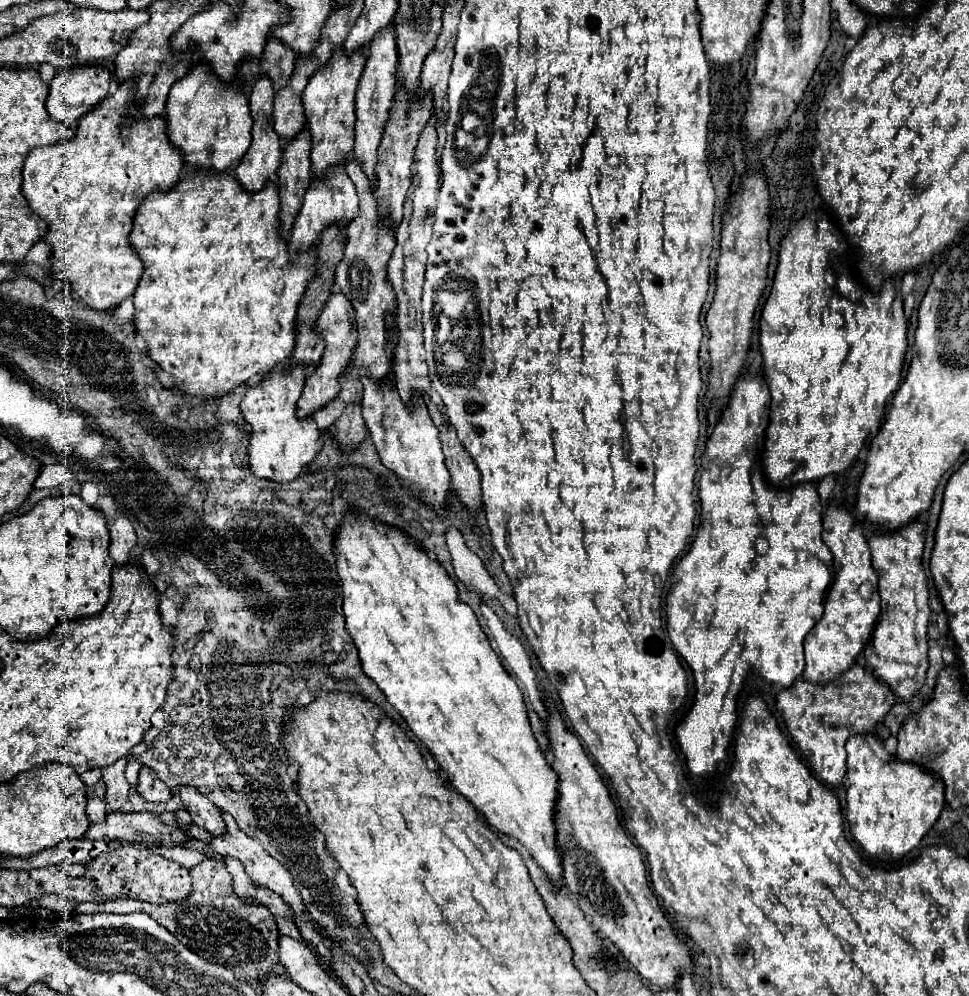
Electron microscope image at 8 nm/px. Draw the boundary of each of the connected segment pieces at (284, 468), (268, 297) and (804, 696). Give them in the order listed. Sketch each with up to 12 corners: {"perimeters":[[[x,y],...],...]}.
{"perimeters":[[[303,368],[249,386],[249,468],[291,482],[321,450],[315,420],[295,416]],[[277,186],[139,206],[135,332],[211,402],[285,362],[315,250]],[[857,662],[827,684],[777,694],[817,778],[845,778],[847,738],[897,700]]]}

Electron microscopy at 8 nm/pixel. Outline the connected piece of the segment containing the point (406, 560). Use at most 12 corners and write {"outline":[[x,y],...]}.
{"outline":[[343,520],[347,632],[449,786],[559,892],[557,772],[455,582]]}

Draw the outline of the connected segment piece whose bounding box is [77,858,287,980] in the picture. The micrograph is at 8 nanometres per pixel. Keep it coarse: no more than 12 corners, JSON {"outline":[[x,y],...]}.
{"outline":[[225,864],[191,868],[177,904],[77,904],[147,912],[243,980],[279,968],[273,914],[241,902]]}

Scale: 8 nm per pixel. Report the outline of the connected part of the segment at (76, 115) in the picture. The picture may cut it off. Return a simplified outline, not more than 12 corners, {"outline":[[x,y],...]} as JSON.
{"outline":[[96,62],[57,70],[47,112],[65,126],[101,104],[111,72]]}

